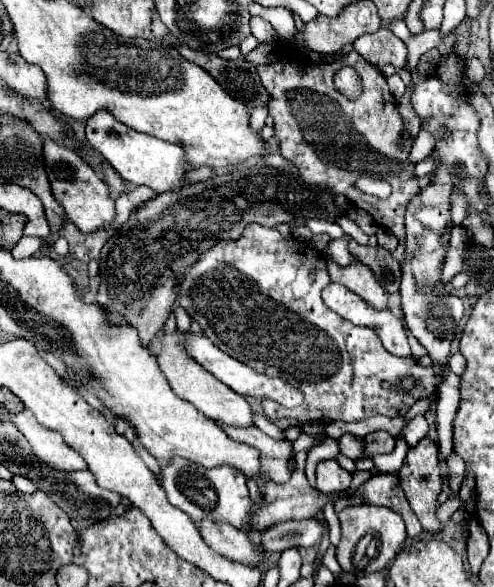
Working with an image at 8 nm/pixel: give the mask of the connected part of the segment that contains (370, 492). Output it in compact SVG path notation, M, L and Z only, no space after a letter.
M378 472L372 478L368 478L358 492L364 494L364 502L368 504L376 504L376 506L386 506L392 508L394 512L398 512L406 524L406 534L408 538L414 538L422 532L422 526L416 518L416 514L412 512L412 508L408 506L406 494L400 488L398 476L396 474L386 474L386 472Z

